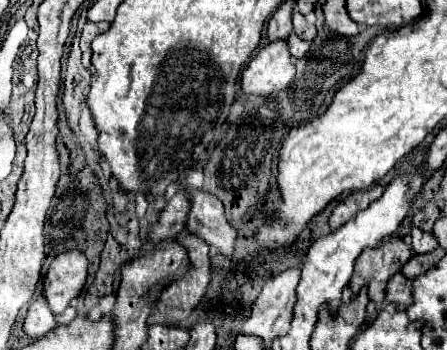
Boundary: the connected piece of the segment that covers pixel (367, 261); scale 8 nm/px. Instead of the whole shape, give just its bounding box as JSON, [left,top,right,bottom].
[350,237,412,303]

